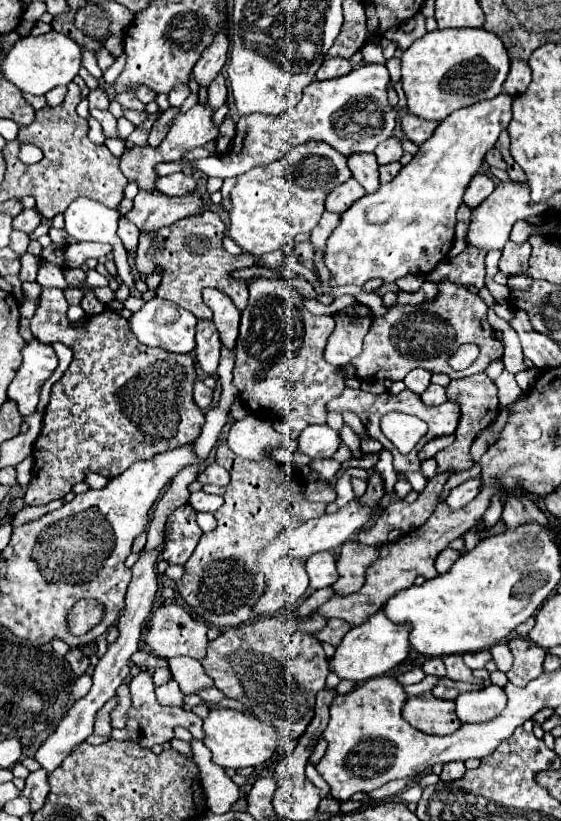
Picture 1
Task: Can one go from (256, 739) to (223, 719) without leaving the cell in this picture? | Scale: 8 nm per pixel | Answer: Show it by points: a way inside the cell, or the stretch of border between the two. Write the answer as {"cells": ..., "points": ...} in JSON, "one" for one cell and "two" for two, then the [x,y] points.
{"cells":"one","points":[[242,723]]}

